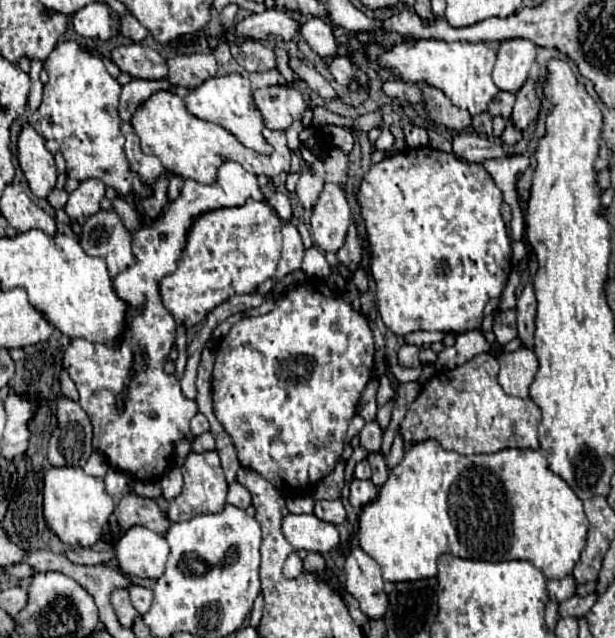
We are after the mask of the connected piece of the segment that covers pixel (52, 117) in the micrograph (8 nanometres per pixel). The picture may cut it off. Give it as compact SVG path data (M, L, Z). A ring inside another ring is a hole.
M66 40L56 44L42 64L50 80L44 84L44 100L34 112L32 126L46 140L54 138L60 142L60 152L66 158L66 172L70 178L80 182L98 178L106 186L114 186L120 198L130 204L134 204L132 194L148 196L152 188L142 186L142 182L134 178L124 156L124 136L116 136L116 130L120 130L120 84L108 74L102 58L78 42Z

